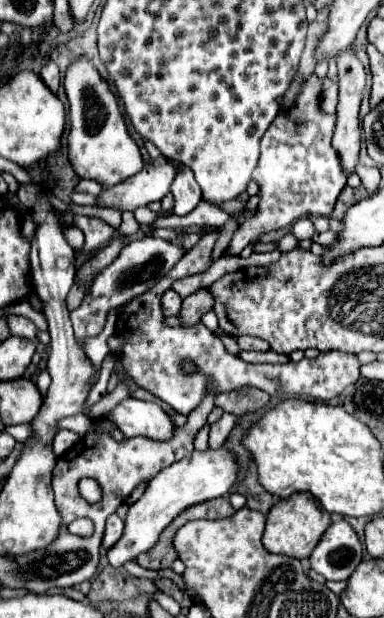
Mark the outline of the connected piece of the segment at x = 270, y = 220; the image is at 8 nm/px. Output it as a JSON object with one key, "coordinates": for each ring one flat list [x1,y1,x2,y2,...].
{"coordinates":[[311,74,301,92,295,96,289,108,281,108,279,116,273,120,271,128,261,140,261,156,253,172,253,180,259,186,259,204,251,218,247,218,235,232,229,248,239,254,245,246,255,244,261,236,281,230,301,216,329,216,337,196,347,184,347,172,341,166,339,154,331,146,335,132,335,114,325,114,321,110,323,78]]}

